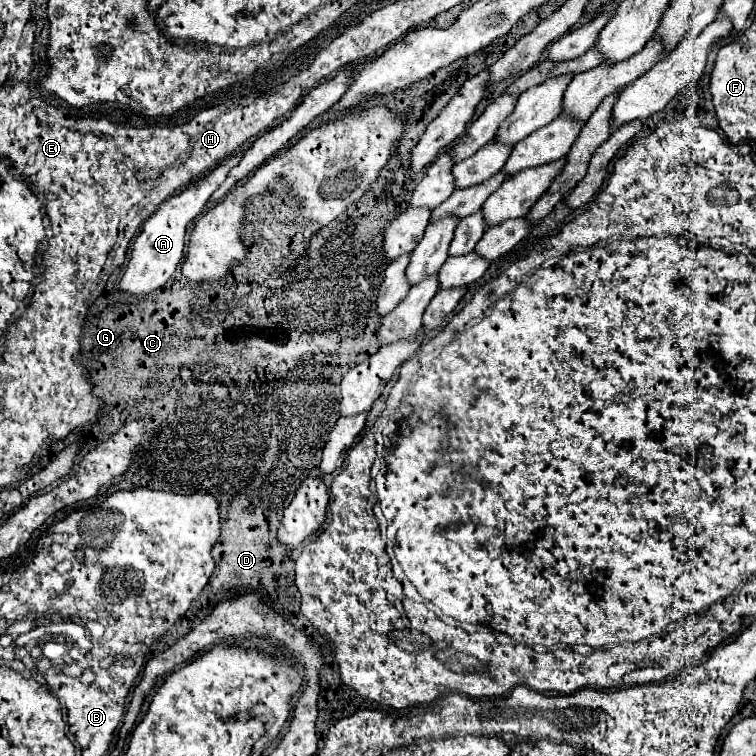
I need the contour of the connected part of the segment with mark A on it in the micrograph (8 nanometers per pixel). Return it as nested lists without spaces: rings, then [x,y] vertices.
[[[232,155],[228,157],[222,165],[218,165],[208,177],[198,179],[194,183],[190,183],[190,187],[186,187],[182,193],[166,199],[158,211],[144,223],[142,233],[138,235],[134,247],[132,247],[132,257],[126,265],[126,271],[118,283],[118,289],[122,293],[130,293],[130,295],[146,295],[150,291],[160,289],[176,271],[176,267],[180,265],[182,257],[184,257],[184,235],[186,235],[186,227],[188,223],[200,215],[200,211],[204,209],[204,205],[208,203],[210,195],[220,187],[220,183],[226,179],[228,171],[240,161],[242,155]]]

